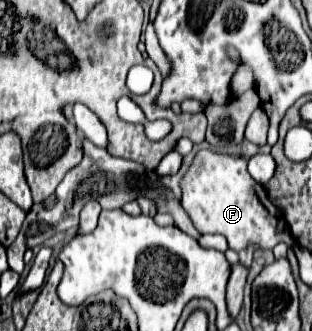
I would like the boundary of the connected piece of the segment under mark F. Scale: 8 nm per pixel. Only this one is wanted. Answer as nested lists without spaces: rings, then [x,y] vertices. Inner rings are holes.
[[[200,150],[192,162],[192,166],[188,168],[186,176],[182,178],[182,206],[186,208],[186,212],[190,214],[194,226],[200,230],[200,234],[222,234],[228,240],[228,246],[236,252],[244,250],[250,244],[258,244],[260,248],[274,248],[280,240],[286,242],[288,246],[292,246],[292,234],[288,228],[284,228],[284,232],[278,236],[276,234],[276,226],[280,222],[280,210],[276,210],[276,206],[270,202],[266,190],[262,184],[258,184],[246,168],[246,160],[240,156],[226,156],[226,154],[216,154],[210,150]]]

